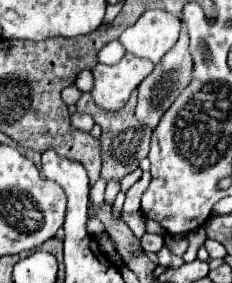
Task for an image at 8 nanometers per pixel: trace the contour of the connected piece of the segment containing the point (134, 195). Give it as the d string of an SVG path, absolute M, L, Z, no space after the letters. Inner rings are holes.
M143 173L143 177L127 191L127 197L125 197L125 203L123 203L123 211L127 211L127 213L139 211L139 207L141 207L141 195L147 189L149 181L151 181L151 175Z

